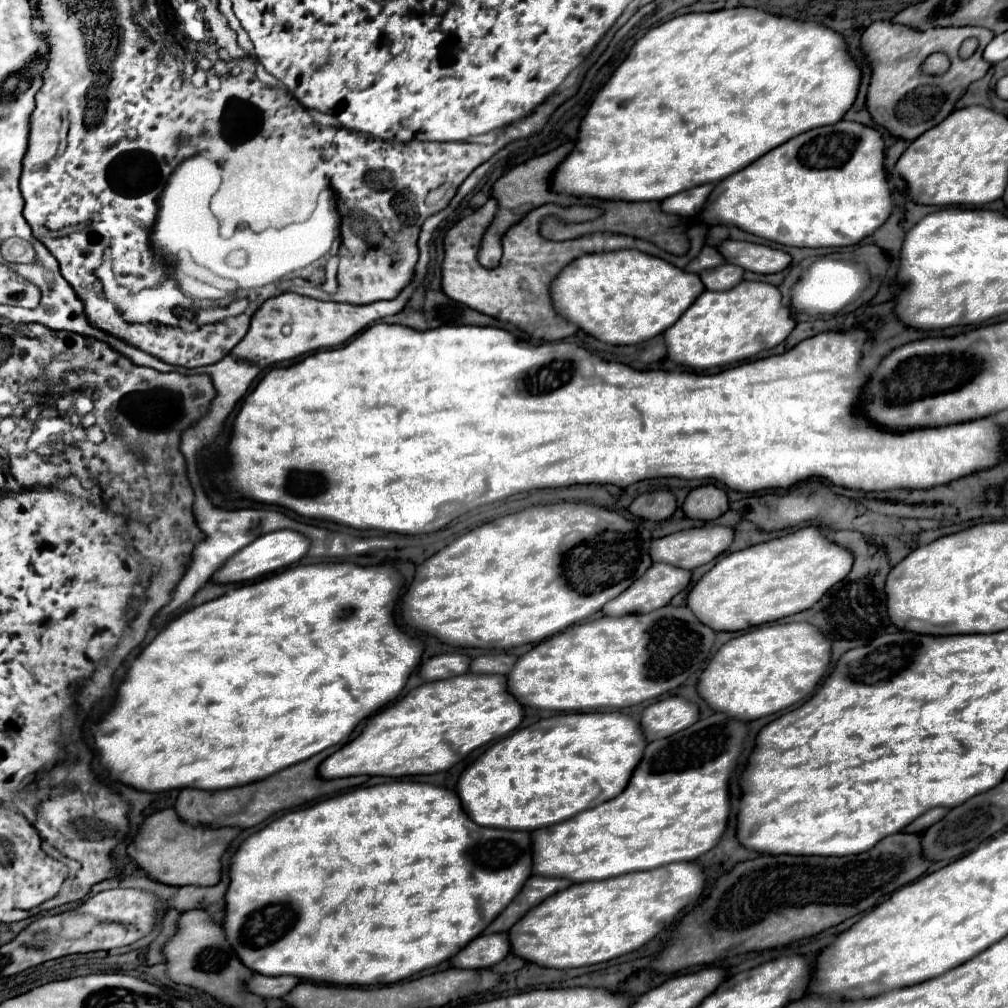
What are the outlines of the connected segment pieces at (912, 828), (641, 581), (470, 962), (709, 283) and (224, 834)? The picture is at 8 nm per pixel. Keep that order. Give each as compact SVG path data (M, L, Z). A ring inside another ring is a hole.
M933 807L933 809L929 809L927 813L923 813L921 817L917 817L907 829L903 829L903 833L923 833L925 829L929 829L931 825L935 825L937 821L941 821L945 815L947 815L947 811L949 809L939 809L939 807Z
M651 565L645 575L641 575L629 589L625 589L619 597L605 603L601 613L605 617L623 617L637 613L651 613L659 607L665 607L679 591L689 585L691 573L677 571L677 567L669 565Z
M507 933L479 935L473 943L469 943L469 947L463 947L457 955L453 955L449 963L457 969L485 969L503 961L509 955L509 949Z
M723 263L721 267L715 267L713 271L703 271L699 277L701 277L705 289L709 289L709 291L727 291L743 279L743 269Z
M163 809L157 811L153 815L149 815L137 829L137 835L133 837L133 841L127 845L127 853L129 857L137 863L137 867L141 871L145 871L145 875L157 883L165 883L165 885L173 885L173 887L183 887L183 885L197 885L197 887L211 887L219 883L219 875L221 875L221 855L227 851L229 843L233 837L237 837L239 829L209 829L209 827L193 827L183 823L177 815L175 809Z

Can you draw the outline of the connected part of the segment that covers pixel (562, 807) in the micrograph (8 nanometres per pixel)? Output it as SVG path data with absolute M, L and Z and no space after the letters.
M561 713L491 745L461 773L457 797L477 825L513 831L549 827L619 795L645 743L641 727L625 713Z

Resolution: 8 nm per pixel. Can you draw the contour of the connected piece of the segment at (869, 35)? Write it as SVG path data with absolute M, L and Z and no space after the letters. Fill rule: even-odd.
M875 21L861 35L861 51L871 67L871 81L867 89L867 111L875 123L885 127L893 137L915 141L927 129L939 125L955 107L965 89L985 77L989 63L983 61L983 49L993 39L993 33L983 27L937 27L929 31L913 31L889 21ZM975 37L979 41L977 51L969 59L959 57L959 47L965 39ZM931 53L947 53L951 67L941 77L921 75L919 67Z

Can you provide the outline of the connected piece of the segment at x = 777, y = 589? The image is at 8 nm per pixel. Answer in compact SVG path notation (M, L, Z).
M817 527L725 555L689 591L685 605L713 631L745 631L813 607L829 587L845 579L853 555L827 541Z

